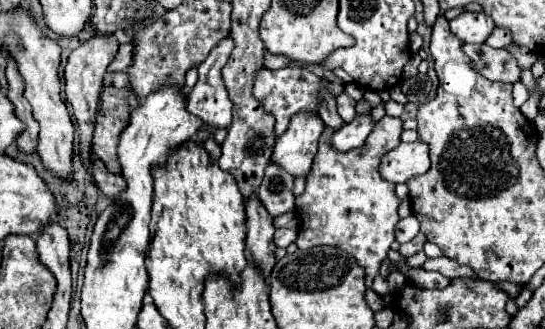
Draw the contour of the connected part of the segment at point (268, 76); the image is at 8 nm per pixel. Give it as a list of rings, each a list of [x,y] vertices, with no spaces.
[[[283,67],[277,71],[259,69],[255,73],[253,97],[263,105],[265,113],[271,113],[275,117],[275,137],[281,137],[287,131],[293,115],[297,115],[301,111],[311,111],[315,115],[319,113],[321,87],[325,87],[333,97],[339,97],[343,93],[343,85],[339,81],[323,81],[315,73],[301,69],[301,67]]]

